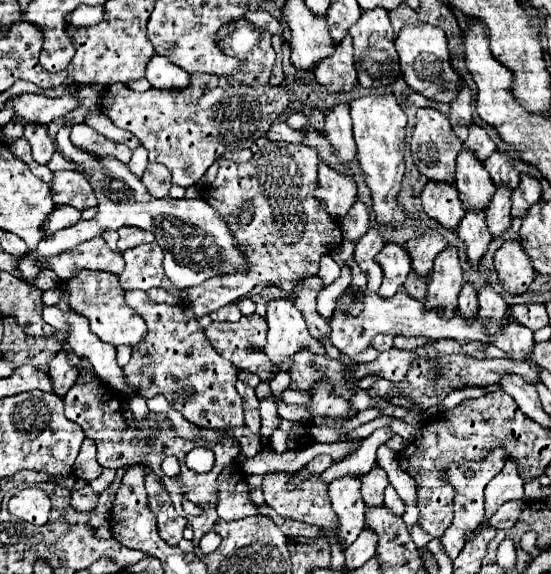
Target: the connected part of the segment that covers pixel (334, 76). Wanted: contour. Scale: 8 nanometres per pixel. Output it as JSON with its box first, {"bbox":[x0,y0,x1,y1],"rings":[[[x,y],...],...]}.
{"bbox":[315,34,357,92],"rings":[[[347,34],[339,44],[335,44],[335,52],[323,58],[315,66],[315,80],[325,84],[329,92],[347,92],[357,84],[357,70],[353,62],[353,46],[351,36]]]}

